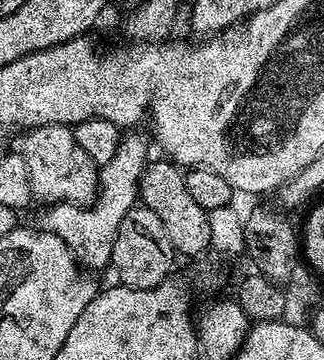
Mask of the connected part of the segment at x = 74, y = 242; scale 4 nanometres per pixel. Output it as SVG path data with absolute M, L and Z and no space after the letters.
M130 133L123 138L120 149L116 151L116 157L112 157L112 161L101 164L98 172L98 196L92 205L77 206L72 203L56 203L47 210L50 212L46 215L45 230L59 235L64 241L64 245L68 245L68 249L74 254L75 259L78 260L83 268L104 267L106 269L110 267L116 229L120 229L120 221L124 221L124 213L128 213L128 209L132 209L139 202L138 183L142 180L148 156L146 156L145 141L134 134L138 133Z

